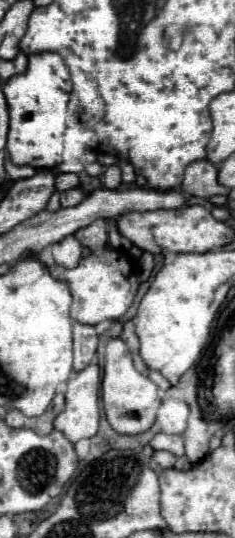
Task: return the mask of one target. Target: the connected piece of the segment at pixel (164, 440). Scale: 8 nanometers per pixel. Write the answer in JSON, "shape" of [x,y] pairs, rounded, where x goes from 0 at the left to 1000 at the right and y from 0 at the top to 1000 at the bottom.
{"shape":[[[668,805],[643,823],[634,823],[660,838],[694,835],[694,838],[719,838],[736,842],[745,849],[779,849],[787,846],[787,835],[779,835],[779,812],[770,809],[702,809],[702,805]]]}

